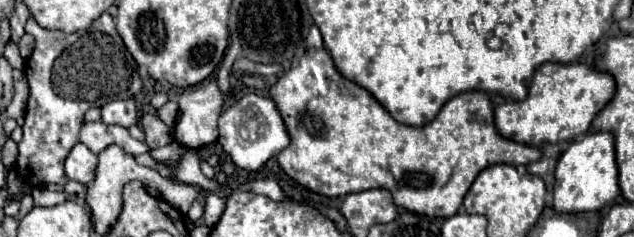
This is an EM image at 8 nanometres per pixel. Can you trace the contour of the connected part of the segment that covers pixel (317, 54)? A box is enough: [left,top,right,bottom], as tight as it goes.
[271,50,541,218]

